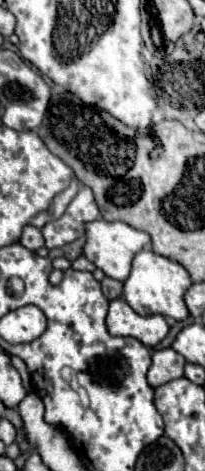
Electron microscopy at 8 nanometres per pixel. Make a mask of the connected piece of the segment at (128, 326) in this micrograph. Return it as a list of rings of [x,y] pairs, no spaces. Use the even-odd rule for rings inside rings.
[[[123,298],[109,302],[107,328],[113,336],[133,336],[145,346],[159,344],[169,332],[169,326],[163,316],[139,316]]]

